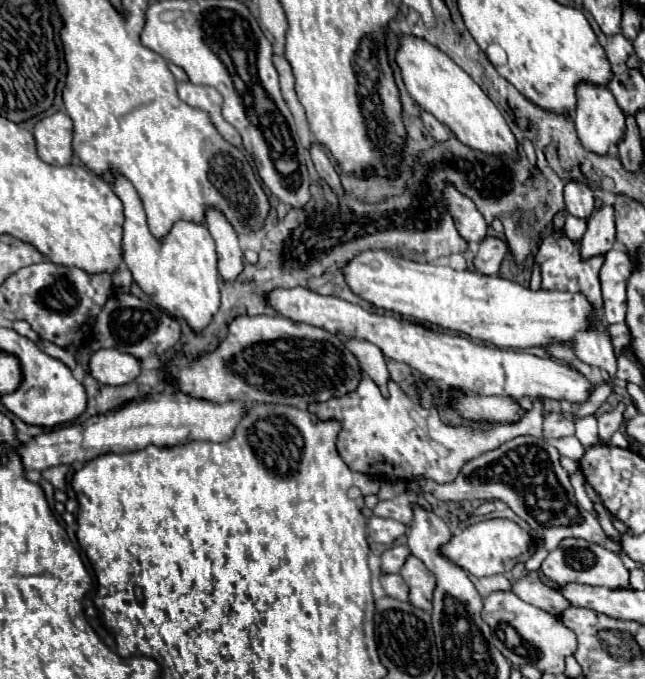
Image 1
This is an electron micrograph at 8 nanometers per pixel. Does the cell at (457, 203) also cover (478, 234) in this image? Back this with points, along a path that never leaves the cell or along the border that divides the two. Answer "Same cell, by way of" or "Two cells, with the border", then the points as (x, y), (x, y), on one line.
Same cell, by way of (469, 220)

